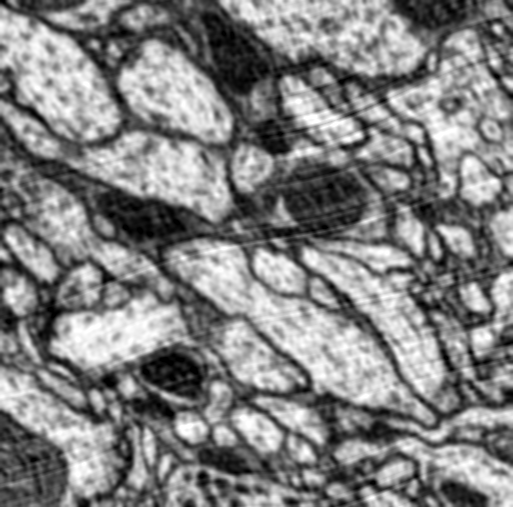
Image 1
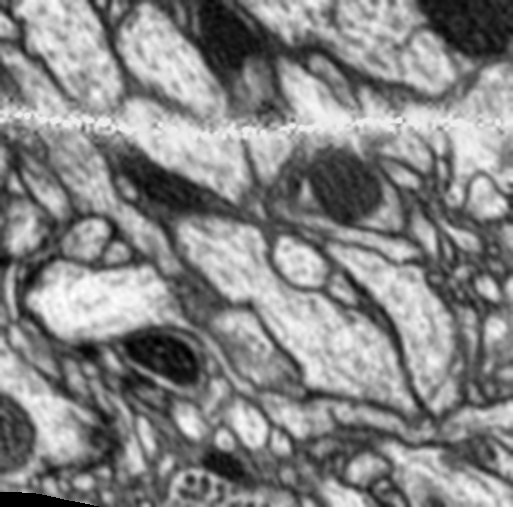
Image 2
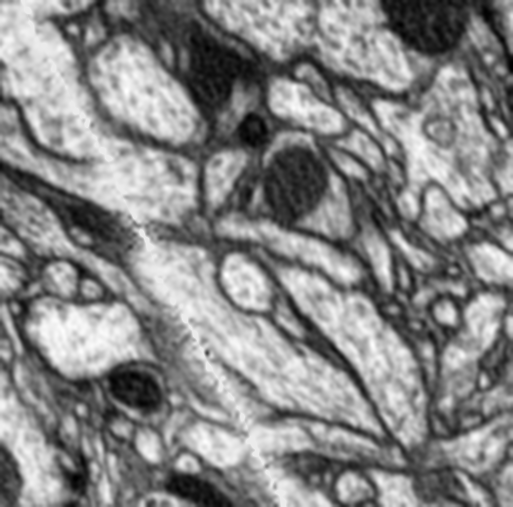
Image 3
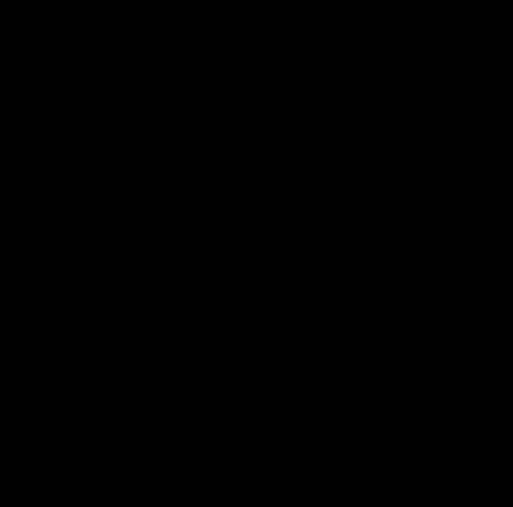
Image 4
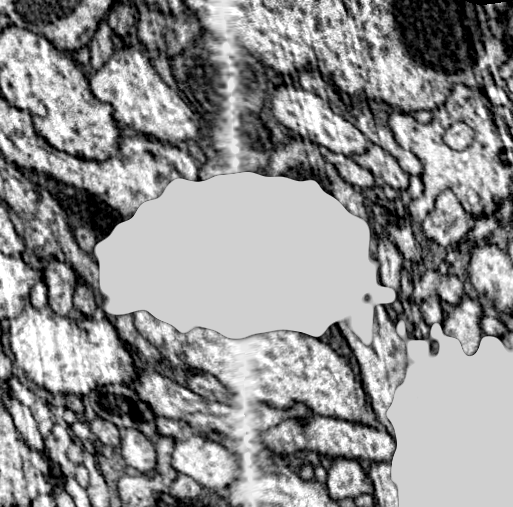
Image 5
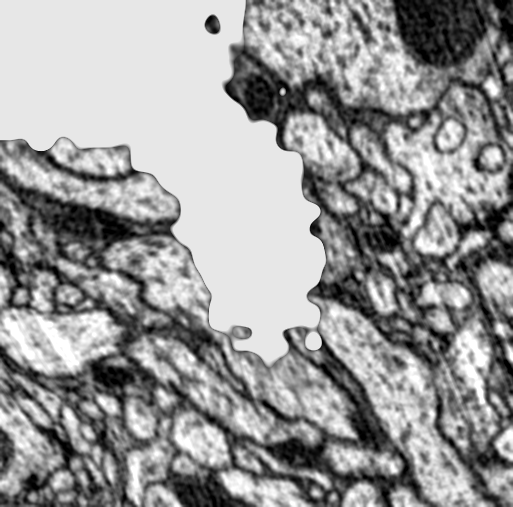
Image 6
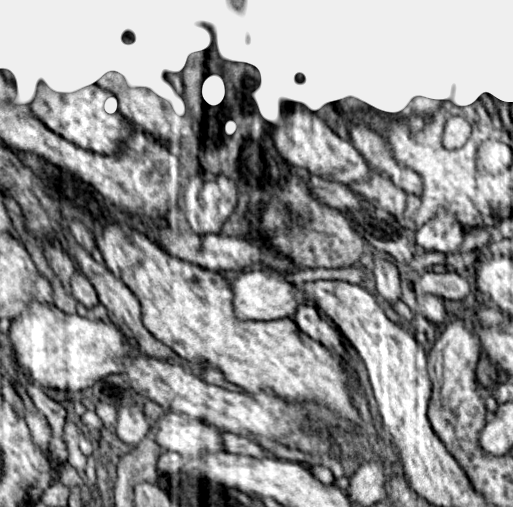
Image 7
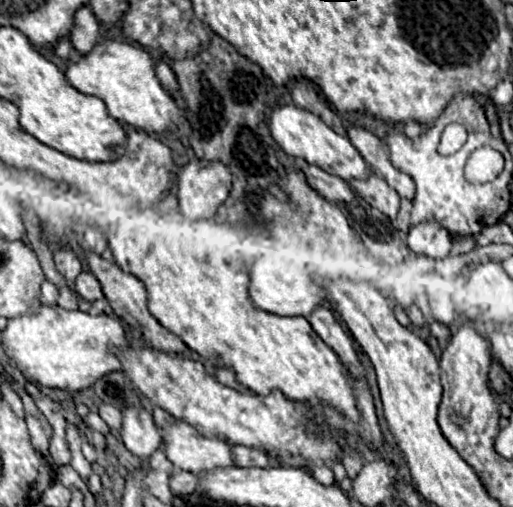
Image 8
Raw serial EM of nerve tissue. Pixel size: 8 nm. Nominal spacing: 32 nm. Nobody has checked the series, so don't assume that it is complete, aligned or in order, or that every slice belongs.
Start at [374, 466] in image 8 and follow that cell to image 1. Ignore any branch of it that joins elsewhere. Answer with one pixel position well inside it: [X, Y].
[396, 472]

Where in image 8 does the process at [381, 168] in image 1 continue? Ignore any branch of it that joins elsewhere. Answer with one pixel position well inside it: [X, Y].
[336, 190]

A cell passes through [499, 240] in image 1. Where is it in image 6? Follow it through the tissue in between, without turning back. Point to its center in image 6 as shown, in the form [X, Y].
[497, 280]

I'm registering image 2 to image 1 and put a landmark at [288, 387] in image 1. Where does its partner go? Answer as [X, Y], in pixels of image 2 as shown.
[282, 383]

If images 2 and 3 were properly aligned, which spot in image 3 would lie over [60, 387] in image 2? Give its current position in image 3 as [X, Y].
[53, 431]

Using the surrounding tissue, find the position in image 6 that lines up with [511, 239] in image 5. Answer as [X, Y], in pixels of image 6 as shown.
[507, 247]

